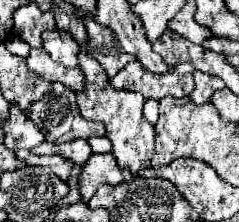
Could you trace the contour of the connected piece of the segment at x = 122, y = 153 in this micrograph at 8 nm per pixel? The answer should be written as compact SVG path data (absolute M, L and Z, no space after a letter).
M80 51L80 69L86 75L86 91L76 93L80 115L84 119L100 121L106 125L106 137L112 141L112 153L118 159L120 167L128 167L132 175L138 175L140 169L150 167L150 159L154 155L154 127L146 123L142 115L144 97L134 91L118 91L110 85L106 71L102 65L86 55L86 51Z

